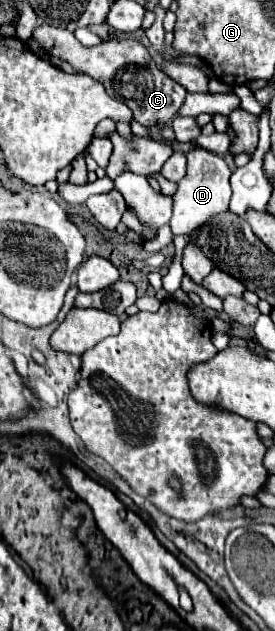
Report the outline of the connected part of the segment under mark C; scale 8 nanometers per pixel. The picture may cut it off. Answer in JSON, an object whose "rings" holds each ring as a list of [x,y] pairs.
{"rings":[[[41,24],[33,38],[49,52],[49,56],[57,56],[67,60],[77,72],[89,74],[91,78],[99,80],[107,94],[125,102],[135,120],[139,124],[143,124],[145,128],[151,126],[165,126],[169,124],[169,120],[173,120],[179,112],[179,108],[185,102],[187,90],[179,84],[173,82],[167,74],[163,74],[161,68],[157,68],[157,64],[153,62],[149,50],[137,42],[137,40],[105,40],[99,46],[93,48],[85,48],[79,44],[79,40],[73,36],[73,32],[65,30],[65,28],[53,28],[47,24]]]}

